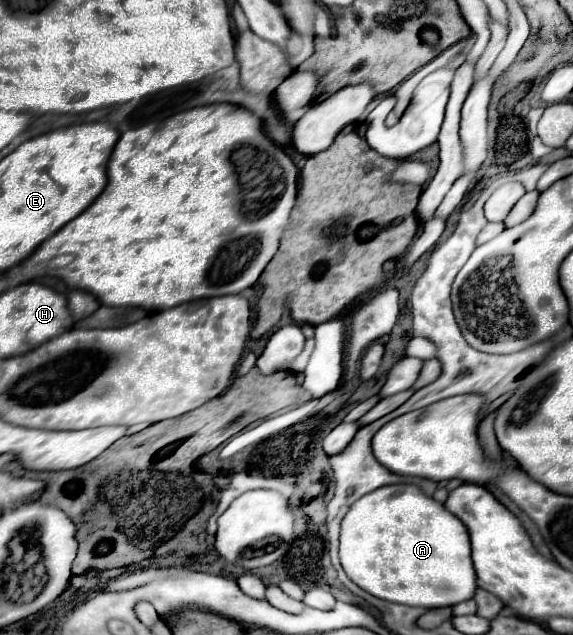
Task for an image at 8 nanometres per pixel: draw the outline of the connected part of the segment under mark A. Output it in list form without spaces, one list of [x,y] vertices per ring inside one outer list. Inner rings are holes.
[[[414,484],[382,486],[350,506],[340,528],[340,562],[346,576],[362,590],[396,604],[422,608],[454,606],[470,600],[478,590],[466,526],[456,516],[446,512],[440,502],[422,494],[422,490]]]

